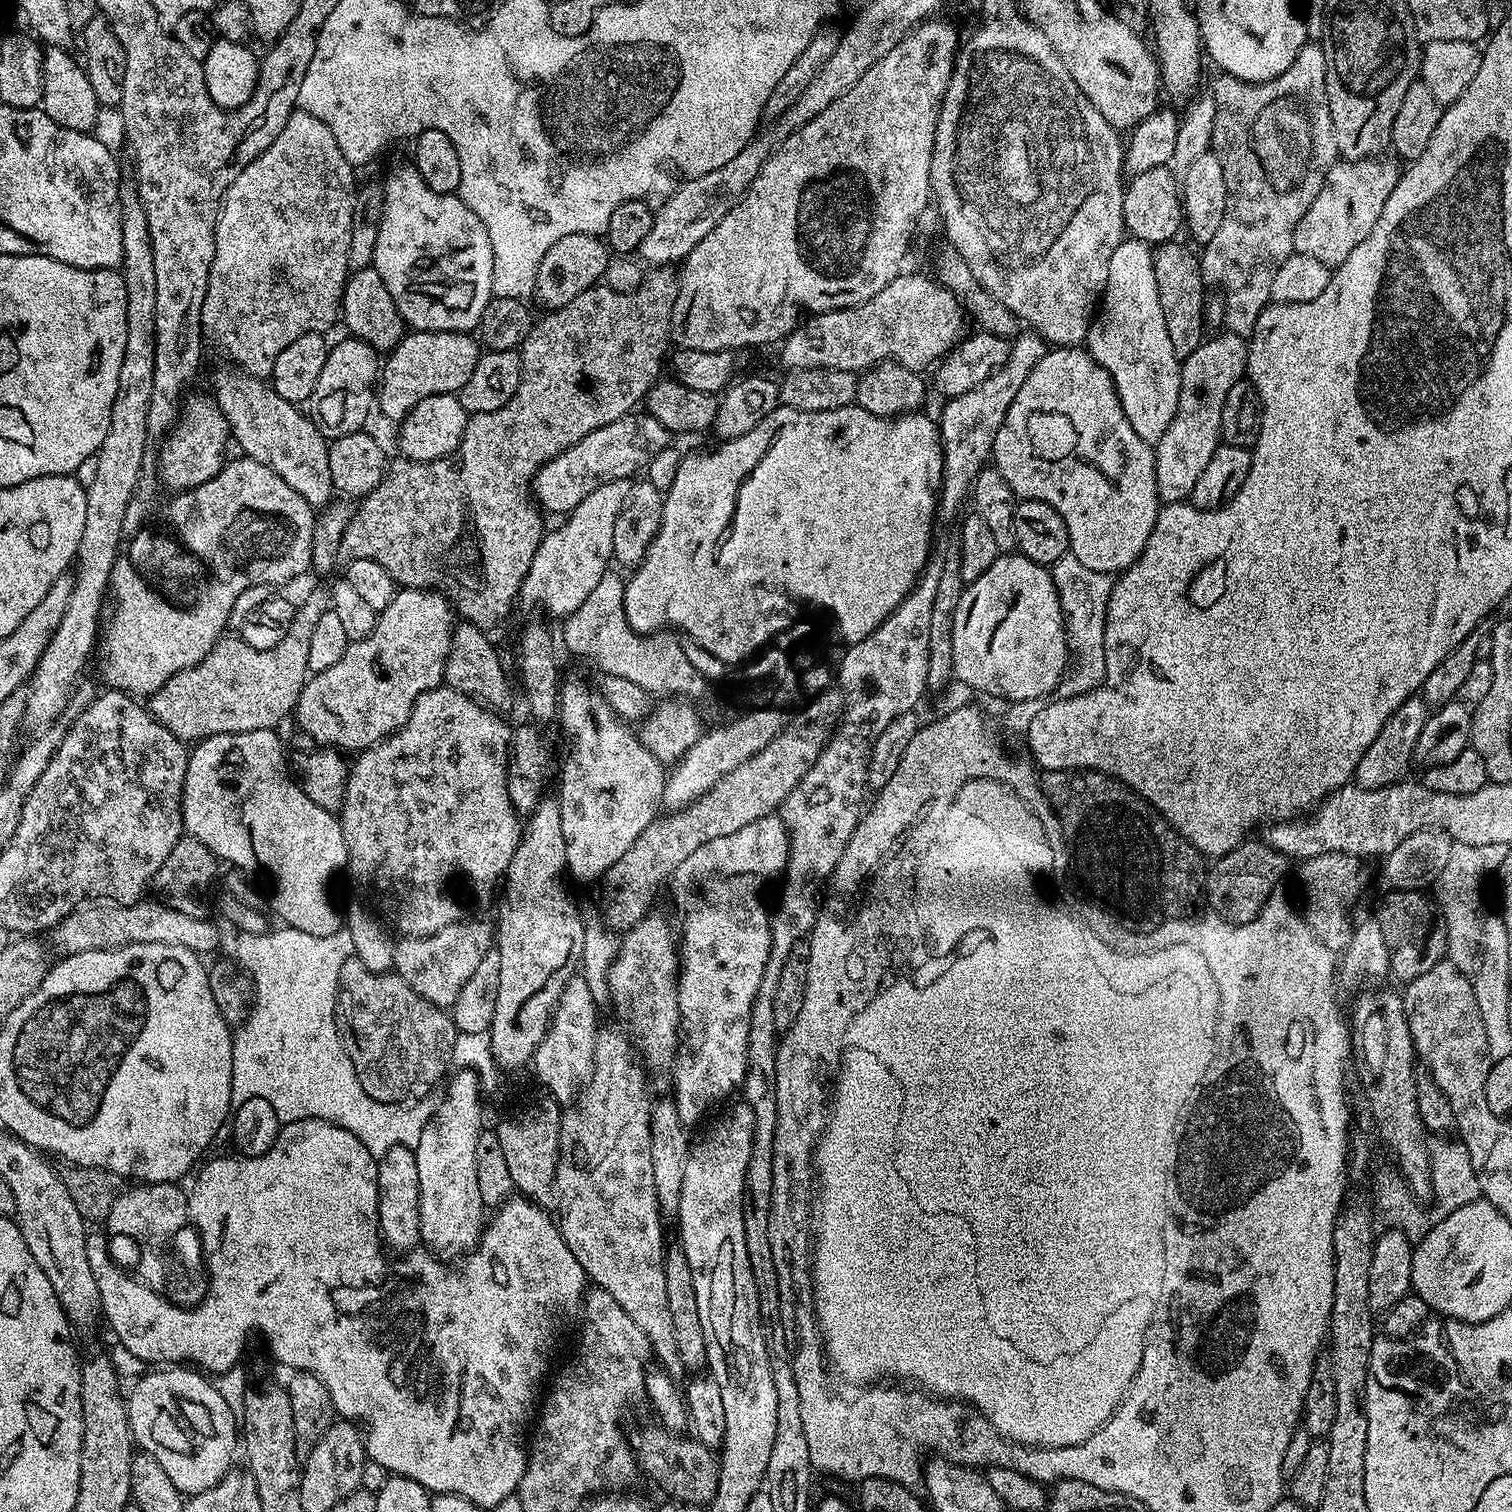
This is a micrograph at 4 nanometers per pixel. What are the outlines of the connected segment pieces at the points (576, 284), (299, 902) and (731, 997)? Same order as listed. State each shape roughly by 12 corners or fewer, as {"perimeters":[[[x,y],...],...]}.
{"perimeters":[[[560,236],[538,262],[531,299],[551,310],[604,279],[610,249]],[[271,728],[189,751],[184,831],[257,860],[280,922],[342,928],[339,819]],[[773,814],[672,875],[671,1065],[698,1123],[743,1085],[772,945],[764,887],[786,865]]]}

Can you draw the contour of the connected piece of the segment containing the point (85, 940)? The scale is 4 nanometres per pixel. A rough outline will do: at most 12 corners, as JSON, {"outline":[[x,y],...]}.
{"outline":[[89,898],[51,929],[67,955],[162,942],[212,952],[220,932],[155,898]]}

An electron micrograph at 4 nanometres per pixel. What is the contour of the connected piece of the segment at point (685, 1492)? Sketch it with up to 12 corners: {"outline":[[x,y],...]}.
{"outline":[[653,1422],[630,1430],[639,1469],[687,1504],[712,1502],[719,1459]]}

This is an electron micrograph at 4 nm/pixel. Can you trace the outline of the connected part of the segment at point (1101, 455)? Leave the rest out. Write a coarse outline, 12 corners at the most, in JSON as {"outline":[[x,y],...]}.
{"outline":[[1083,347],[1030,370],[991,459],[1119,574],[1162,507],[1153,445]]}

